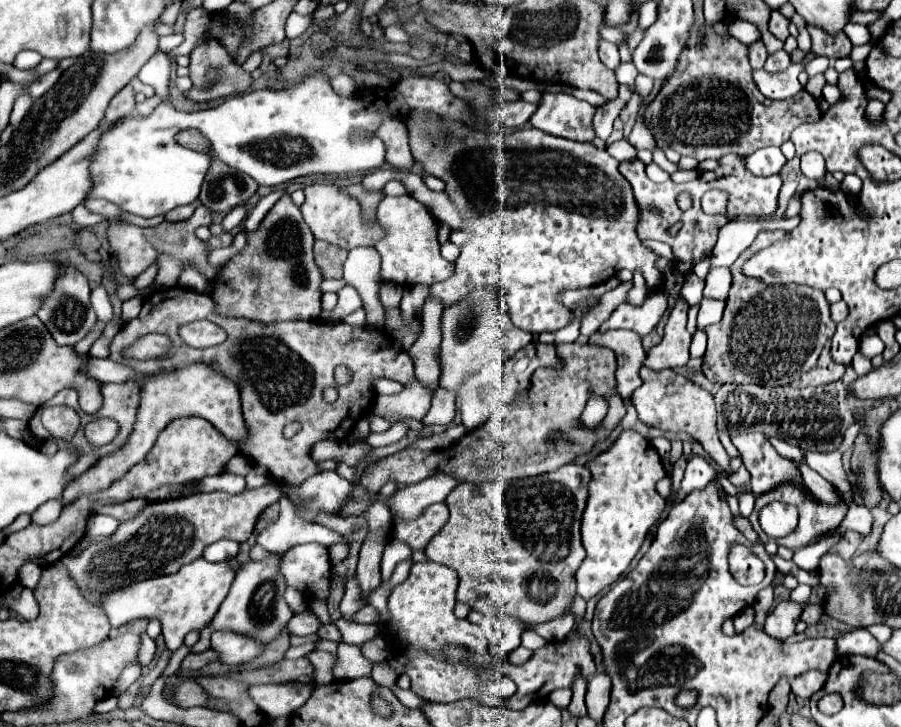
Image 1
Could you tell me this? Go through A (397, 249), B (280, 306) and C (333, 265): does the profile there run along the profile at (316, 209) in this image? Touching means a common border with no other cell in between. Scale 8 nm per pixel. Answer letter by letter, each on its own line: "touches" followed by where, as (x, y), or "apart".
A: touches (382, 231)
B: touches (306, 222)
C: touches (331, 243)

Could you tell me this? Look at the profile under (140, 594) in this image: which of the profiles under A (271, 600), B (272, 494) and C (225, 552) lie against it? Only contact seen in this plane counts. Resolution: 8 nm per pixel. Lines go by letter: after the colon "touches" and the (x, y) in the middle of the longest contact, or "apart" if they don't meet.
A: touches (221, 603)
B: touches (144, 579)
C: touches (213, 561)

